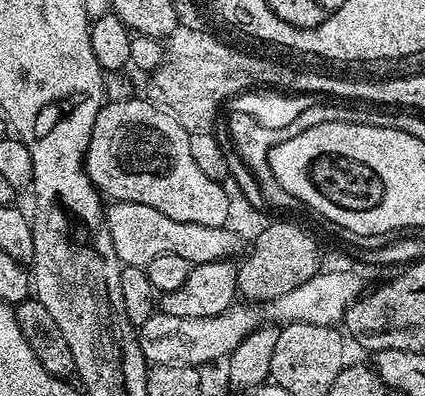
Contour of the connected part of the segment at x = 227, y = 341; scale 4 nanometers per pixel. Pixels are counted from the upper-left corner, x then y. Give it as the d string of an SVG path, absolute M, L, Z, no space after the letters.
M235 304L226 313L220 316L208 316L207 318L193 318L192 316L168 316L161 312L155 312L144 320L142 326L137 327L138 343L142 349L142 354L146 357L147 363L155 366L193 366L202 368L205 362L214 362L217 358L225 359L248 336L259 326L263 325L263 307L258 304Z

